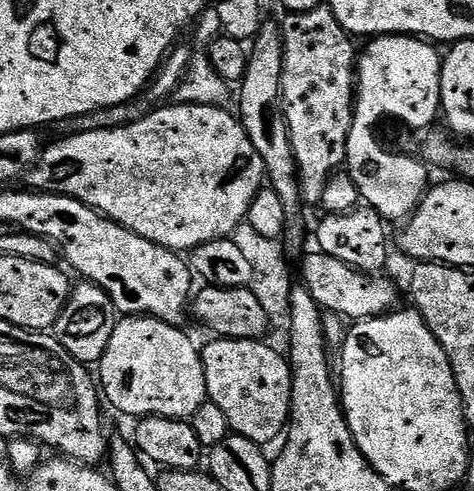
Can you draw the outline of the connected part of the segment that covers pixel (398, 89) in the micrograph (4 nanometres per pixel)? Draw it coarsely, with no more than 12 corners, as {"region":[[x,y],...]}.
{"region":[[380,35],[356,59],[345,170],[381,219],[426,196],[421,158],[393,155],[381,119],[429,128],[439,48]]}

